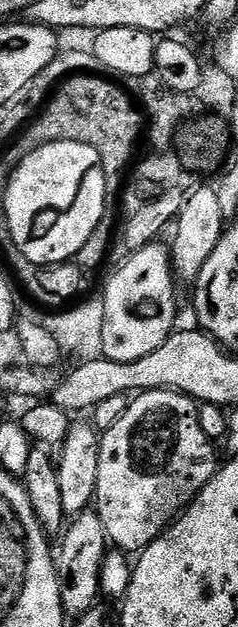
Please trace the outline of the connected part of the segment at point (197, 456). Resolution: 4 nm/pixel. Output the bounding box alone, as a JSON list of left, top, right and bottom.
[95,388,219,554]

